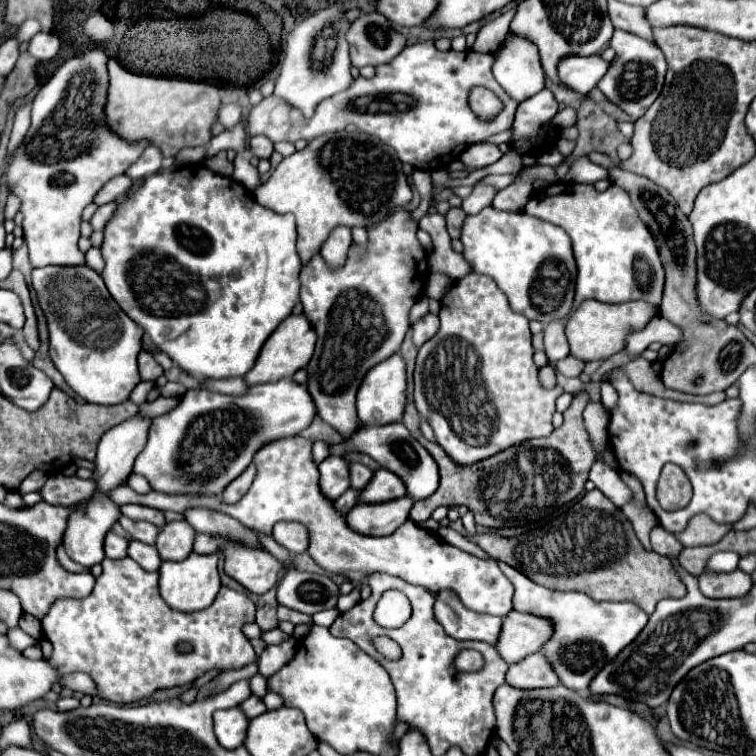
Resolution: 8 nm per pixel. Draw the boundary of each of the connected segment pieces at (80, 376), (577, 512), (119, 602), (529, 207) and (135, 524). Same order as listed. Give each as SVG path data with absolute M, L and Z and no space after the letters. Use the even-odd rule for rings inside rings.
M89 265L33 269L31 285L47 319L49 357L67 385L85 401L117 405L139 383L137 353L143 329L137 327L109 295L101 275Z
M587 491L579 501L575 501L565 513L551 519L539 529L531 529L519 537L503 537L499 533L479 533L477 545L491 557L519 569L535 583L541 583L557 591L583 591L595 601L631 601L639 605L647 615L655 611L655 605L665 597L685 597L687 589L675 575L669 559L655 551L643 549L637 541L629 519L615 507L601 491Z
M103 559L103 573L97 577L95 589L85 599L59 599L43 619L43 635L51 641L51 657L45 659L57 673L69 675L75 671L89 673L99 687L99 697L113 703L135 703L151 697L159 689L181 687L193 683L207 671L231 671L251 665L257 655L243 633L243 625L255 621L255 603L241 591L221 587L211 607L197 613L177 613L161 601L157 593L157 571L143 571L133 559ZM111 617L121 617L111 625ZM179 643L187 643L189 651L179 651ZM111 671L117 673L117 683L111 683Z
M573 183L567 191L549 197L549 187L545 187L529 199L523 211L563 227L571 237L579 275L579 291L575 291L573 307L579 307L585 299L597 299L603 303L637 299L653 305L661 303L663 267L659 253L649 229L639 219L623 189L611 185L607 191L599 193L593 185Z
M121 517L119 523L131 535L131 539L141 541L141 543L147 543L147 545L153 545L155 543L155 537L159 533L159 529L155 525L143 523L143 521L131 521L129 517Z

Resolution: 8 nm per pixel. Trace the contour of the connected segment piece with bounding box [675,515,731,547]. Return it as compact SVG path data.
M697 515L689 521L687 529L677 533L675 537L685 545L685 547L693 547L693 545L711 545L717 543L727 531L731 529L731 525L721 525L715 523L713 519L709 519L707 515Z

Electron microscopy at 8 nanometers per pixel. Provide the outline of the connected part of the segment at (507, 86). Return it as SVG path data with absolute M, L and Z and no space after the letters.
M509 33L497 51L493 75L515 101L525 101L525 97L531 97L545 87L537 45L517 33Z

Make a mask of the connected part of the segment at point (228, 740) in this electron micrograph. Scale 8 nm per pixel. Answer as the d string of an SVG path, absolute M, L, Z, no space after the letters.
M239 707L221 709L213 715L213 731L223 749L237 749L243 745L249 719L243 717Z

